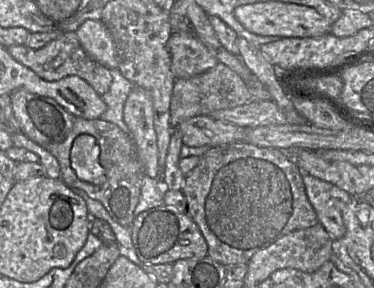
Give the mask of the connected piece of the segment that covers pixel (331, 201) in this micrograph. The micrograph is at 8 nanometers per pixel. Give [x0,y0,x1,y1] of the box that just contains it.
[302,172,352,240]

